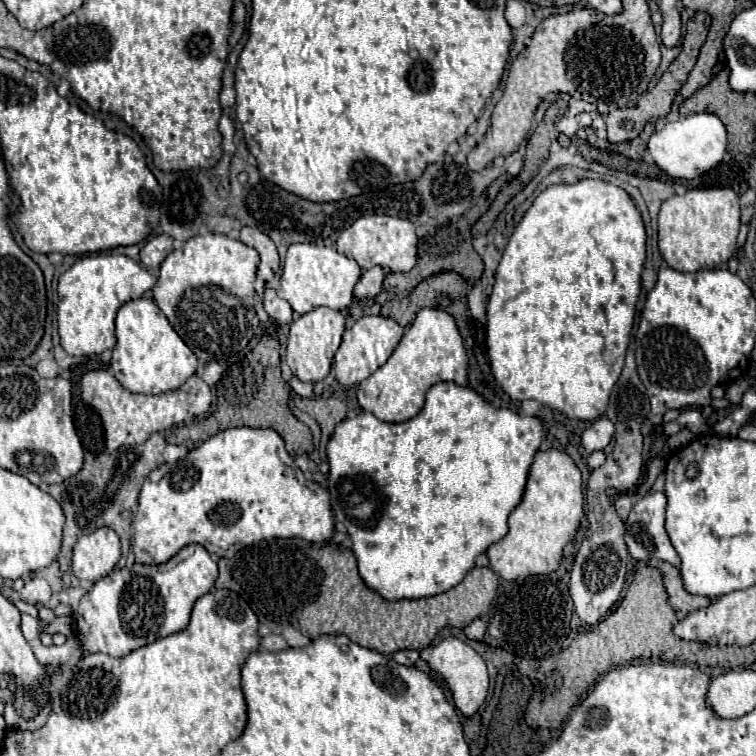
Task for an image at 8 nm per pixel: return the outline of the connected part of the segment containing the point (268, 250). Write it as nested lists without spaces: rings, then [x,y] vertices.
[[[245,226],[245,228],[241,228],[241,242],[247,246],[253,246],[261,256],[257,276],[265,282],[277,280],[281,274],[281,260],[279,260],[279,254],[277,254],[273,240],[267,234],[259,232],[257,228]]]

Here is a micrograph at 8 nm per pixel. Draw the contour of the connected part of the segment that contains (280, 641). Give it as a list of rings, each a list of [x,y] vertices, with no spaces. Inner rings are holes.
[[[269,634],[269,636],[263,636],[261,638],[261,650],[269,650],[269,652],[281,652],[281,650],[287,650],[289,644],[285,642],[283,636],[277,636],[277,634]]]

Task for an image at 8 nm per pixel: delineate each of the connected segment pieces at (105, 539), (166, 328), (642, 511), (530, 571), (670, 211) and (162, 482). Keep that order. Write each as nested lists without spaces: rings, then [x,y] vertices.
[[[111,528],[77,540],[73,550],[73,574],[79,580],[99,580],[107,576],[121,558],[121,540]]]
[[[151,298],[127,302],[117,312],[117,346],[113,348],[111,372],[123,388],[137,394],[163,394],[179,388],[197,370],[197,356],[179,338],[165,314]]]
[[[665,492],[643,496],[627,518],[625,542],[635,560],[665,560],[679,568],[681,558],[665,532]]]
[[[539,450],[529,472],[523,500],[509,516],[509,534],[487,550],[489,568],[505,580],[555,572],[561,564],[565,544],[575,536],[585,516],[583,502],[581,472],[569,454]]]
[[[697,188],[681,196],[671,196],[663,202],[659,212],[659,252],[673,270],[697,272],[701,268],[715,268],[725,264],[737,250],[737,234],[741,228],[739,198],[731,188]]]
[[[229,428],[175,464],[155,468],[139,494],[139,508],[133,522],[135,562],[163,564],[187,544],[203,544],[217,558],[233,558],[245,546],[271,538],[303,538],[309,542],[329,542],[335,532],[329,490],[307,480],[285,450],[283,438],[275,430]]]

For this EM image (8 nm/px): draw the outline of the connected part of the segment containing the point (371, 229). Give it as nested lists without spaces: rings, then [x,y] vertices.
[[[385,214],[363,216],[355,220],[337,238],[337,250],[341,254],[353,256],[363,270],[369,270],[373,266],[383,266],[383,268],[389,268],[391,272],[409,272],[417,262],[415,226],[409,220],[401,220],[401,218],[385,216]]]

